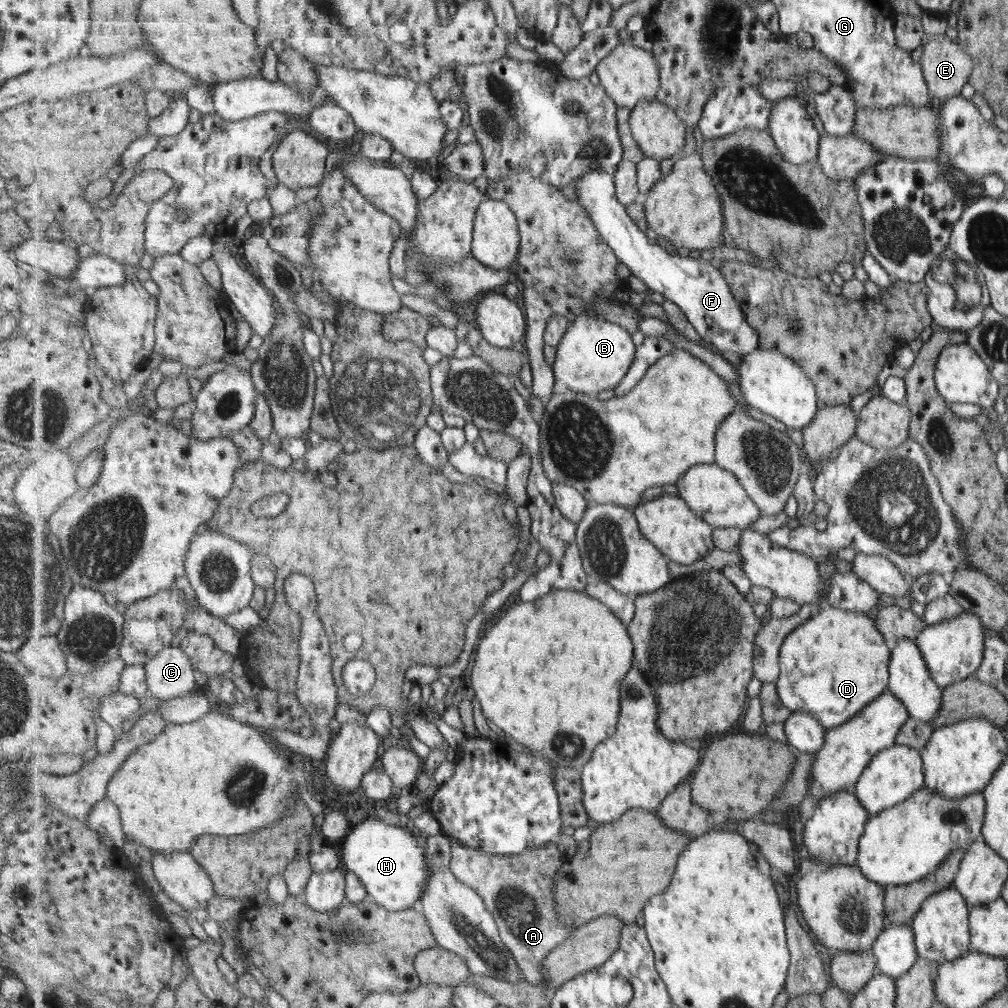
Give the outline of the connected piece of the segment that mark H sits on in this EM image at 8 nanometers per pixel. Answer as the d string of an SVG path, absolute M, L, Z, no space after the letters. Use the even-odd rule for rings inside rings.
M370 817L354 826L341 846L343 868L359 877L370 900L390 911L418 908L425 890L429 890L429 864L426 848L420 846L415 834L408 829L391 826L379 818Z

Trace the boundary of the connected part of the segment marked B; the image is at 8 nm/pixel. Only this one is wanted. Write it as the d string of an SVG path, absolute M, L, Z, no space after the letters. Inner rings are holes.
M585 313L568 327L556 352L556 361L552 366L554 378L564 390L593 397L603 390L617 388L624 381L636 359L636 352L637 346L625 328L598 315Z

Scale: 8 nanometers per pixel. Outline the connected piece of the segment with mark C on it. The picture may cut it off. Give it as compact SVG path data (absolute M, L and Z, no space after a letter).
M181 646L161 650L144 667L148 675L148 690L159 700L179 700L198 689L194 666Z

